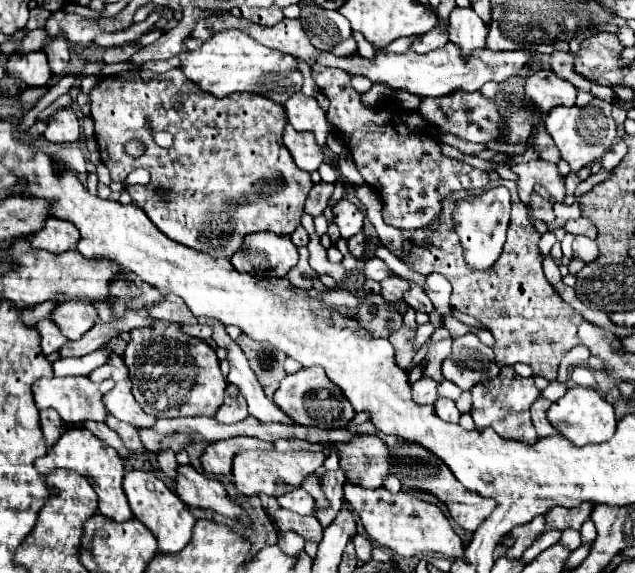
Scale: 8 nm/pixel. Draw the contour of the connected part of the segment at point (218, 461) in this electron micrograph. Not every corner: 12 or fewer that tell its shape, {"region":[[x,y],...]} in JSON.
{"region":[[253,437],[213,441],[201,455],[207,475],[229,475],[233,455],[273,445]]}

